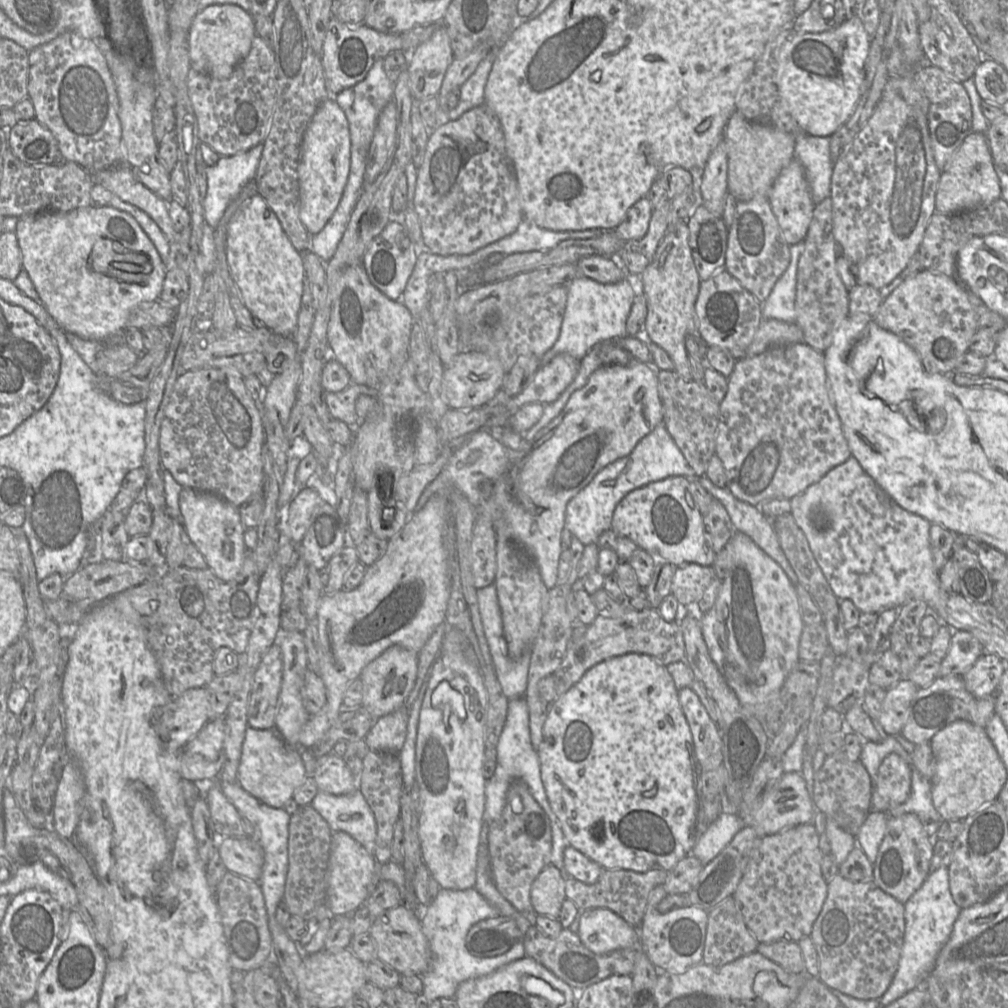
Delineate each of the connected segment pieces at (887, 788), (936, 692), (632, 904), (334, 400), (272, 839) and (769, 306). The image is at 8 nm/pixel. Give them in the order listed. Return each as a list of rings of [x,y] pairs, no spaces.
[[[896,753],[887,755],[877,772],[872,787],[873,810],[888,812],[904,803],[911,793],[911,768]]]
[[[962,676],[937,677],[931,684],[917,691],[900,734],[917,745],[930,742],[938,731],[956,720],[966,720],[986,728],[994,714],[996,714],[994,694],[977,698],[966,689]]]
[[[602,869],[598,880],[593,884],[585,884],[573,877],[565,879],[565,895],[580,910],[607,908],[622,917],[631,926],[638,928],[644,917],[649,893],[666,881],[668,871],[652,869],[644,873],[626,869]]]
[[[351,383],[340,392],[323,392],[323,400],[333,418],[345,422],[348,426],[356,427],[360,421],[355,405],[358,396],[361,394],[376,397],[378,389]]]
[[[219,779],[220,787],[226,798],[235,806],[241,817],[246,817],[255,828],[264,856],[262,875],[259,885],[264,895],[268,920],[276,919],[276,909],[282,901],[288,871],[288,825],[291,815],[284,808],[270,807],[246,792],[237,782]]]
[[[804,241],[793,244],[789,248],[791,254],[789,265],[775,283],[767,299],[762,303],[763,319],[795,323],[797,268],[799,258],[804,250]]]

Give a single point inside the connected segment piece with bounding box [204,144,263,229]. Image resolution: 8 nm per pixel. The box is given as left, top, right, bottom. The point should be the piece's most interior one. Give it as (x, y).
(225, 180)

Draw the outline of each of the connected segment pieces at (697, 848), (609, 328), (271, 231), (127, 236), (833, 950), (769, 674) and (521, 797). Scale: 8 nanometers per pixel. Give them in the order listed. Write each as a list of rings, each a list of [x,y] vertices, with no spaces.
[[[722,812],[696,840],[692,854],[704,866],[712,861],[745,828],[746,823],[736,812]]]
[[[626,275],[624,279],[622,279],[620,282],[617,283],[600,283],[594,279],[588,278],[586,276],[577,276],[575,279],[573,279],[568,285],[567,285],[567,302],[566,302],[566,308],[564,312],[563,321],[560,328],[560,333],[557,341],[554,343],[554,345],[543,355],[541,358],[541,366],[548,364],[557,354],[560,353],[567,353],[574,357],[575,359],[581,361],[584,356],[592,349],[596,348],[599,344],[603,342],[613,342],[611,340],[616,338],[629,338],[629,339],[635,339],[639,337],[630,337],[626,334],[626,320],[630,313],[631,307],[634,303],[635,297],[638,293],[641,293],[641,290],[639,289],[638,284],[635,282],[635,280],[639,279],[641,275]]]
[[[261,195],[248,199],[230,219],[226,258],[231,276],[251,314],[272,332],[291,337],[297,328],[305,278],[302,254],[294,248]]]
[[[90,205],[74,210],[44,211],[21,215],[15,229],[25,269],[45,307],[65,332],[84,339],[105,341],[127,329],[134,307],[142,302],[159,300],[167,267],[137,220],[111,206]]]
[[[837,873],[828,882],[827,897],[809,936],[819,958],[817,977],[846,995],[879,1000],[897,971],[904,933],[904,904],[873,881],[854,882]]]
[[[736,531],[729,543],[732,546],[731,567],[722,580],[713,607],[700,615],[701,631],[711,659],[741,705],[764,724],[768,704],[777,697],[786,678],[799,662],[798,648],[804,623],[796,589],[780,565],[744,533]]]
[[[514,781],[507,793],[506,805],[502,815],[495,821],[487,821],[489,827],[488,848],[492,877],[500,894],[521,914],[531,918],[536,914],[531,904],[532,883],[544,867],[551,864],[552,830],[548,815],[530,793],[523,781]]]

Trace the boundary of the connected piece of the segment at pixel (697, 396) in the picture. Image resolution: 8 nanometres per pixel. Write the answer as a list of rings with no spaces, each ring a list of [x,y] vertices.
[[[674,370],[657,371],[657,376],[658,393],[663,408],[663,423],[687,463],[693,469],[695,476],[697,478],[705,476],[708,461],[715,454],[720,404],[713,399],[704,383],[693,380],[685,381]]]

